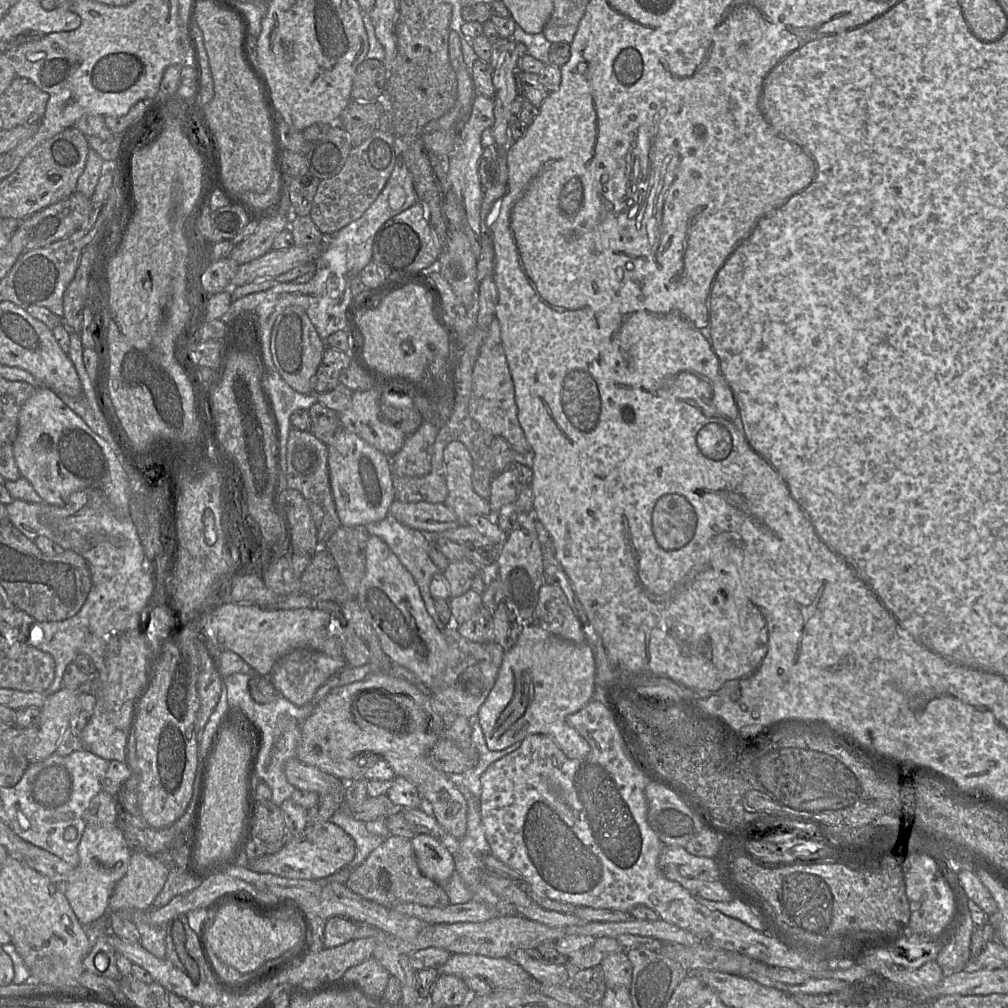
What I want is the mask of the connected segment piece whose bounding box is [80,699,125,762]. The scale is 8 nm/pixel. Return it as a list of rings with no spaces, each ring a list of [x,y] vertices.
[[[96,699],[91,718],[80,733],[85,750],[107,761],[123,762],[125,731],[111,725],[106,717],[101,700]]]

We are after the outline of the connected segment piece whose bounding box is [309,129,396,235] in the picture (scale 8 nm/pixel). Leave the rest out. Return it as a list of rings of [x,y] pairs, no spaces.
[[[377,129],[362,144],[353,147],[339,173],[319,183],[309,215],[319,231],[334,235],[360,218],[385,187],[395,162],[394,134]]]

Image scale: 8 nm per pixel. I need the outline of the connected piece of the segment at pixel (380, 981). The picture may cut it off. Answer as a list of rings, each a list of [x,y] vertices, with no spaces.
[[[374,958],[353,966],[345,971],[343,978],[358,983],[367,993],[382,994],[388,979],[389,972]]]

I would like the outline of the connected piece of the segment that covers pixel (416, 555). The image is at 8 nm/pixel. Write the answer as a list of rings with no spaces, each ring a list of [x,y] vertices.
[[[388,514],[384,519],[368,523],[364,527],[370,534],[380,538],[398,558],[406,570],[413,576],[417,586],[419,587],[427,612],[434,619],[438,628],[444,630],[444,626],[447,627],[448,624],[444,623],[443,625],[440,622],[434,605],[434,597],[430,593],[429,589],[433,576],[441,572],[429,556],[430,536],[422,531],[401,524],[390,514]]]

